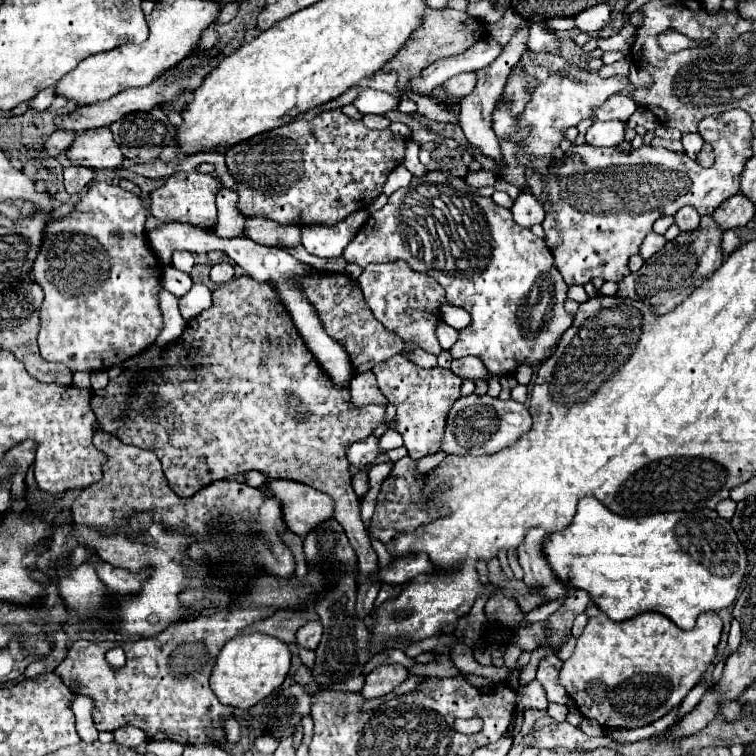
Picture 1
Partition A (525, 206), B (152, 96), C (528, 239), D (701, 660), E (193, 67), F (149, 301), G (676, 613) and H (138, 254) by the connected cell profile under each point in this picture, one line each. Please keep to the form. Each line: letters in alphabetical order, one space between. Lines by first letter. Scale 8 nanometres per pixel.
A
B E
C
D
F H
G

